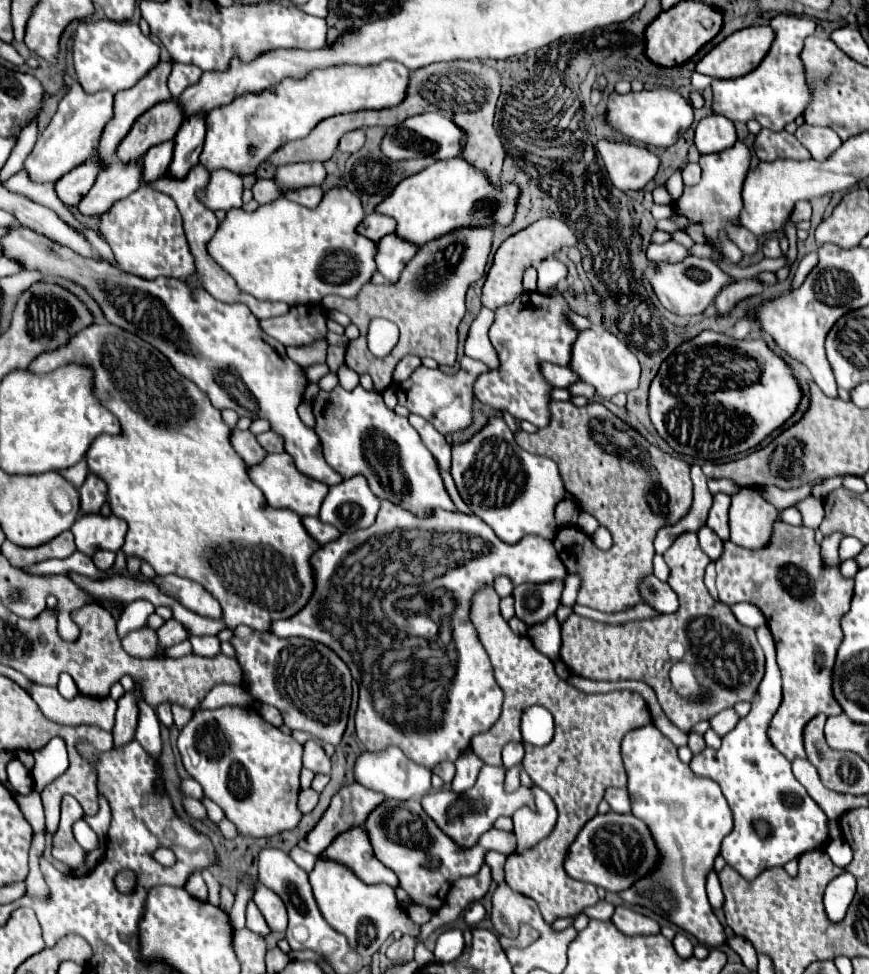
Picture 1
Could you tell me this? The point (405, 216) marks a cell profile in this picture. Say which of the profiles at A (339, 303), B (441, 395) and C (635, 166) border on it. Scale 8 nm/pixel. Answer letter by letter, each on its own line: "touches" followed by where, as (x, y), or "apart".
A: touches (440, 236)
B: apart
C: apart

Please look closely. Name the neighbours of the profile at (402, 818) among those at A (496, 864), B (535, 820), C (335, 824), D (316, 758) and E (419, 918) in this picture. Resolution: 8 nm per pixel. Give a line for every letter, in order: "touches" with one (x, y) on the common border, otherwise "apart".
A: touches (493, 850)
B: touches (515, 839)
C: touches (370, 811)
D: apart
E: touches (422, 906)

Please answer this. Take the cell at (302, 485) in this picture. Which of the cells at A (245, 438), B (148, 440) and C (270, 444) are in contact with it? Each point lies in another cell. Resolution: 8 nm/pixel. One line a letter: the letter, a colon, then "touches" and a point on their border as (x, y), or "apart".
A: touches (257, 462)
B: touches (266, 497)
C: touches (274, 453)

